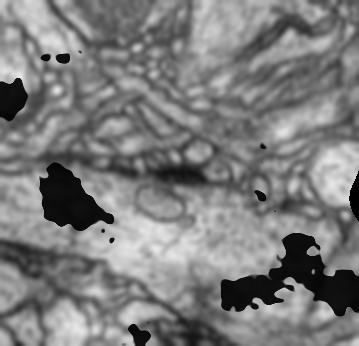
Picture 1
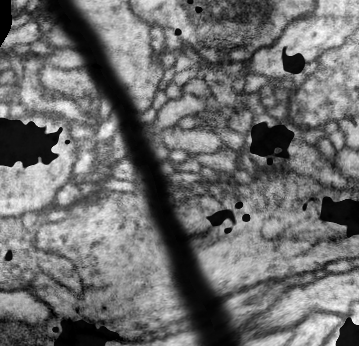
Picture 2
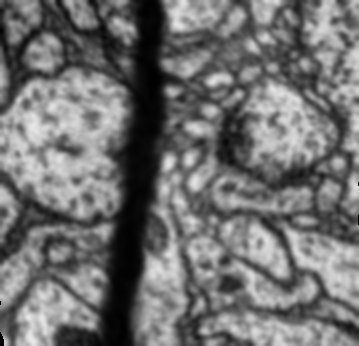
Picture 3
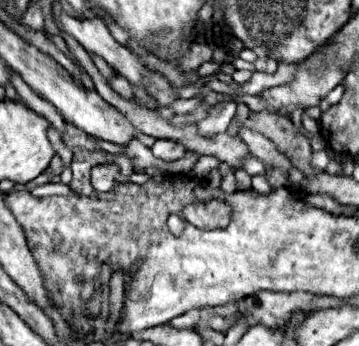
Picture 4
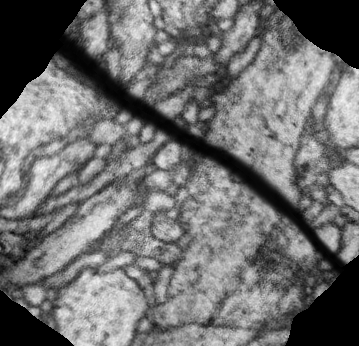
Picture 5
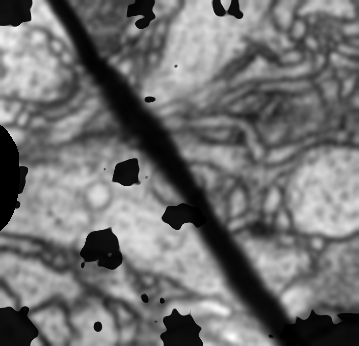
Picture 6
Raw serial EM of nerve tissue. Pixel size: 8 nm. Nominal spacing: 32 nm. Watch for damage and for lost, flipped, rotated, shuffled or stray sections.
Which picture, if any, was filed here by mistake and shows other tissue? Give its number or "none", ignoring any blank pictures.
3

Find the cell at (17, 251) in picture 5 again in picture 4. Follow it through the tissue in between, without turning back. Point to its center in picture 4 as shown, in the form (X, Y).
(34, 20)

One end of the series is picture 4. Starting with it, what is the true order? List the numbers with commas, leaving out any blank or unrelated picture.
4, 5, 1, 6, 2

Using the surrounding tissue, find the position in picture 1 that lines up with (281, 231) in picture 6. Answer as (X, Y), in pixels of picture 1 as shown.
(309, 205)

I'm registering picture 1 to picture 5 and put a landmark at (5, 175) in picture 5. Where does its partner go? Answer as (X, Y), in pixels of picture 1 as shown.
(315, 7)

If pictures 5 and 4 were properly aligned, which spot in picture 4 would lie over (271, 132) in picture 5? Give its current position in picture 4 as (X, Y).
(275, 260)

